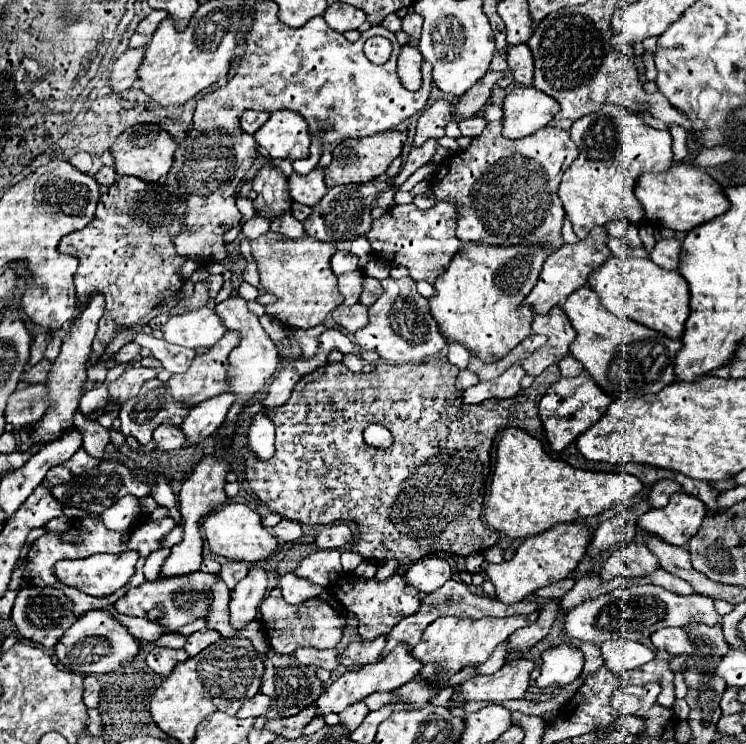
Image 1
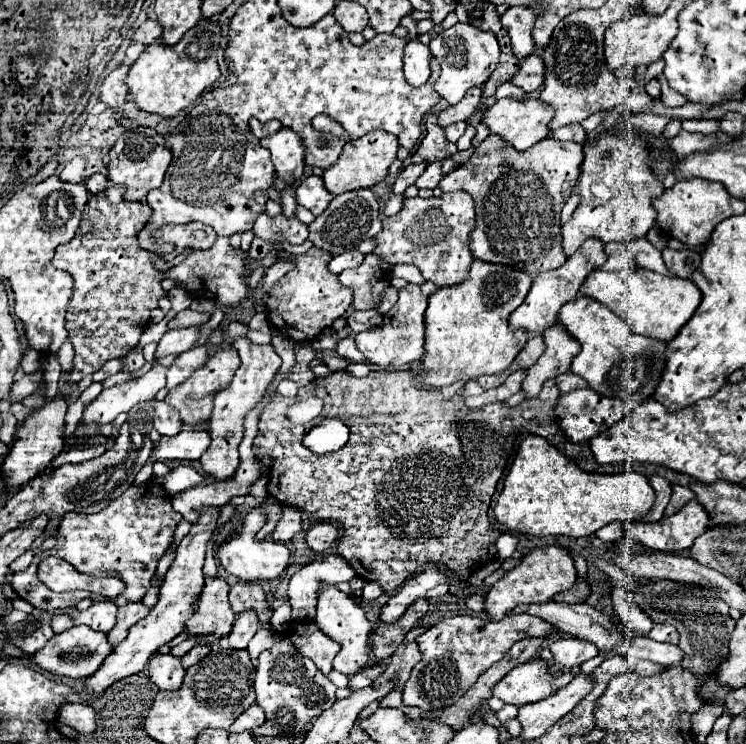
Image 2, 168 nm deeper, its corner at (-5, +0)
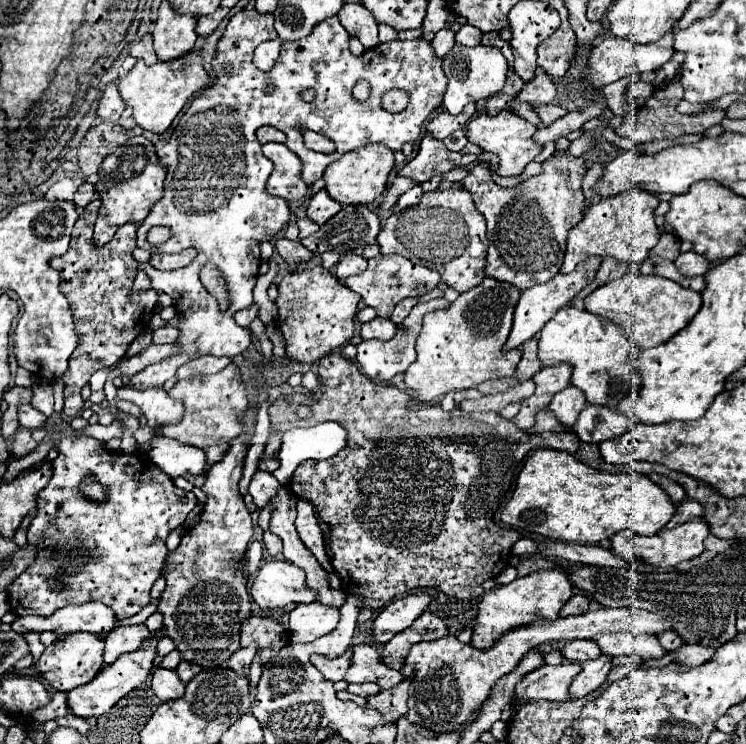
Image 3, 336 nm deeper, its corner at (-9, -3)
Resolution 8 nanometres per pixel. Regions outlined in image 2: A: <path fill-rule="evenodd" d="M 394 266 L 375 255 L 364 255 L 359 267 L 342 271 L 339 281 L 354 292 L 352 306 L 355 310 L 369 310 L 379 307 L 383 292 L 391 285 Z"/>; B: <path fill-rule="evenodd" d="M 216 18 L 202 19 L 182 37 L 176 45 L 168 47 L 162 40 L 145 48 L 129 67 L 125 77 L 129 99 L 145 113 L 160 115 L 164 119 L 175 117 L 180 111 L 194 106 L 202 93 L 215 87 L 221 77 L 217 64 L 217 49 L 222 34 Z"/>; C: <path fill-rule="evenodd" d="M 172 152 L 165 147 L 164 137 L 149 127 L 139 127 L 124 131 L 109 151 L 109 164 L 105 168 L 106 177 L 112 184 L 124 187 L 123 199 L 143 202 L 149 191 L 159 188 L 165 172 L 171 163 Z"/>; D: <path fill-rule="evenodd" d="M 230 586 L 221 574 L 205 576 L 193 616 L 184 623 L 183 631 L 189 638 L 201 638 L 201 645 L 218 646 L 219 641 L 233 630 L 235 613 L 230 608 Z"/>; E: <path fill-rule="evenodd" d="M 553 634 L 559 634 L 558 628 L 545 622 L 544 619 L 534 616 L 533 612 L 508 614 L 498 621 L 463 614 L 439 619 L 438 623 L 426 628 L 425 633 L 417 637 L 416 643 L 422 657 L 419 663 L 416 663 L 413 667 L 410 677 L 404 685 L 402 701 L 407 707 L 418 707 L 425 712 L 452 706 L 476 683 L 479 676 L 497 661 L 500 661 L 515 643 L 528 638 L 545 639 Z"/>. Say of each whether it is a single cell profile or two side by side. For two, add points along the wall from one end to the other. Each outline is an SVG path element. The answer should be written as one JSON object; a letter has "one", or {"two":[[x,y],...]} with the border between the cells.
{"A":"one","B":"one","C":"one","D":"one","E":"one"}

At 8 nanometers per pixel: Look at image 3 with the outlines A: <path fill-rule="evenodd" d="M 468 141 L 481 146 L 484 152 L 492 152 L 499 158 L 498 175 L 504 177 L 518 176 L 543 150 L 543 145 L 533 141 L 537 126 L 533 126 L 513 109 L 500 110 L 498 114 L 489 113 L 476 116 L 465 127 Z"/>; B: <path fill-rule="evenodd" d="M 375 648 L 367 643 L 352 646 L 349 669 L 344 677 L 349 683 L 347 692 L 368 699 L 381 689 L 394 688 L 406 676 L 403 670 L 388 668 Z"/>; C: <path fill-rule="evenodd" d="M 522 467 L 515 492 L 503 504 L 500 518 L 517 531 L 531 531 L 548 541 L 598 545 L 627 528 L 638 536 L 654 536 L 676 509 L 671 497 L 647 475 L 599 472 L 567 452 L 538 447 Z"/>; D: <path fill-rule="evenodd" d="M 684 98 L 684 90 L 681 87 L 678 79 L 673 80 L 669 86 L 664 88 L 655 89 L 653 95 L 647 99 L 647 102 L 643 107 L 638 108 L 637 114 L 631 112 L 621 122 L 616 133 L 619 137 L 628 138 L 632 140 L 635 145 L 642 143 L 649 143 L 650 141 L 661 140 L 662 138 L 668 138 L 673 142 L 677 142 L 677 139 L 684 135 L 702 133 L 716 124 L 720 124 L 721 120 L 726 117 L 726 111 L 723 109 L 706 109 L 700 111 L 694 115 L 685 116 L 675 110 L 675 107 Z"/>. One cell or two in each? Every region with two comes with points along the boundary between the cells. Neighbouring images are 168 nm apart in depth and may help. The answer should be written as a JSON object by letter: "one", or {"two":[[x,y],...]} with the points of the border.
{"A":"one","B":{"two":[[349,683],[372,680],[382,688]]},"C":"one","D":"one"}

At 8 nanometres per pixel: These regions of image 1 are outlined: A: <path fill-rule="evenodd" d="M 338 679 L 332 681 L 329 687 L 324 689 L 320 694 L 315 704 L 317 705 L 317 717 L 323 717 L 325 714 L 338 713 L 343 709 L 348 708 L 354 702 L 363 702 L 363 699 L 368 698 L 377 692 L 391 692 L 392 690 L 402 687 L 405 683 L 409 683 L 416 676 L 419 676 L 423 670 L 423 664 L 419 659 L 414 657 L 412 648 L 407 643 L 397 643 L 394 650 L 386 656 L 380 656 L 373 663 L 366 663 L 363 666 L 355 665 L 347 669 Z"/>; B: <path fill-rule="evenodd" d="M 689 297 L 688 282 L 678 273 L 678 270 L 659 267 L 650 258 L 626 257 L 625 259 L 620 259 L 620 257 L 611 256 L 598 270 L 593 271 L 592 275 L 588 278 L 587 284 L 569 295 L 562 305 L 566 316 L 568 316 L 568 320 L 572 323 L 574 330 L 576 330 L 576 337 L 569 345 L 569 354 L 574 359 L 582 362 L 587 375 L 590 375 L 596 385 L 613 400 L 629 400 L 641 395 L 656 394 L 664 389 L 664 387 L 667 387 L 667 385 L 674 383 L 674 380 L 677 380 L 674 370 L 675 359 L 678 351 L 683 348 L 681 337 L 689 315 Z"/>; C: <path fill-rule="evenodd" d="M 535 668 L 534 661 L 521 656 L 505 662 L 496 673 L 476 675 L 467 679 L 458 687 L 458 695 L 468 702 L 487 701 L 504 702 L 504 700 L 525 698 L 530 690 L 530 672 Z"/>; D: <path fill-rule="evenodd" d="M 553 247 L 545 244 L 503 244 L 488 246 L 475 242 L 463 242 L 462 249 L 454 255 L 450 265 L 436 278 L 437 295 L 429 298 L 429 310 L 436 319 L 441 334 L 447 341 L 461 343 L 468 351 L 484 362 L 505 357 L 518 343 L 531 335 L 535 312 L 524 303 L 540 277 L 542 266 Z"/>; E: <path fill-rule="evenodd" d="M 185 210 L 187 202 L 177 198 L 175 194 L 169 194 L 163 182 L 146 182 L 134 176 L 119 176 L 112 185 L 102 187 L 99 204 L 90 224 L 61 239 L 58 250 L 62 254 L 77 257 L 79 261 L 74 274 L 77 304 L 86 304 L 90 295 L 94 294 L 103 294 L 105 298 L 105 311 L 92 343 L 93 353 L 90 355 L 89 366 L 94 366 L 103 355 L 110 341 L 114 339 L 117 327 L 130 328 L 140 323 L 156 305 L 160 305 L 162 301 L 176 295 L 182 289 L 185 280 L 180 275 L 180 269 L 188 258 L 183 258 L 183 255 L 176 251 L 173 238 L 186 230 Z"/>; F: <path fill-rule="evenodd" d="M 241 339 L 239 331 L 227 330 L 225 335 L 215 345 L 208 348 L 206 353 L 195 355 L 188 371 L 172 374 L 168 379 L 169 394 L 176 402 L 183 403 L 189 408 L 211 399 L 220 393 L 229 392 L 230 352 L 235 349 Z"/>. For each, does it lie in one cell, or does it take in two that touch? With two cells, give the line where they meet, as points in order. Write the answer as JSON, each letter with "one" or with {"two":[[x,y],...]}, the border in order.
{"A":"one","B":{"two":[[588,283],[599,300],[613,313],[641,322],[670,337],[680,339]]},"C":"one","D":"one","E":"one","F":"one"}

